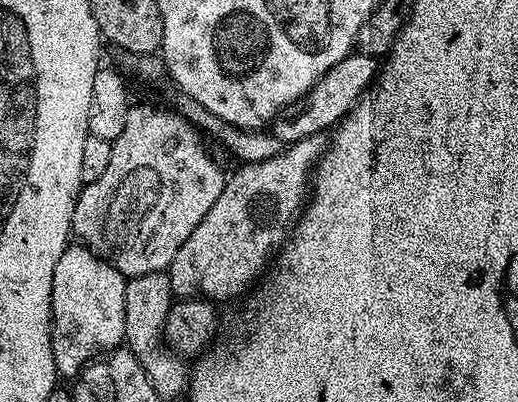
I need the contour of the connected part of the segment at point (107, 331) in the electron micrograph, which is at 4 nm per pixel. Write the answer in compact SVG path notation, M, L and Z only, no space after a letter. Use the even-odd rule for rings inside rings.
M81 244L67 245L66 250L60 256L60 260L56 263L56 272L52 276L52 304L50 305L50 339L52 340L52 360L56 364L56 372L59 379L73 380L82 373L82 370L88 363L99 357L103 352L109 352L115 348L121 347L124 342L124 292L126 291L127 279L121 272L114 267L111 262L105 262L99 258L94 251L89 250Z

